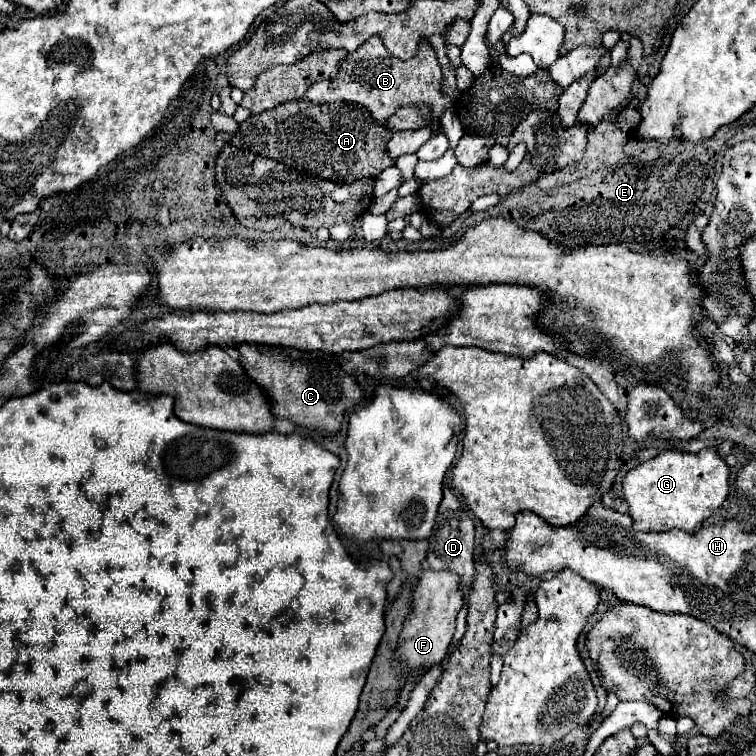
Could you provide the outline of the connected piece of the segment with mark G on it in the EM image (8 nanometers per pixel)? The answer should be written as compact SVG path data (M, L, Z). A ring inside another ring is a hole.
M704 448L698 454L682 452L682 450L666 450L656 454L652 460L646 460L632 468L624 478L624 500L628 502L628 516L632 518L634 532L666 532L672 528L694 532L702 526L702 522L718 508L728 496L728 476L730 468L718 456L716 448Z

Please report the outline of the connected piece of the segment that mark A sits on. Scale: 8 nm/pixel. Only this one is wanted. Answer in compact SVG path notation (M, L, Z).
M300 100L250 116L232 136L232 144L236 148L284 162L284 166L292 166L294 170L300 170L300 162L304 162L302 172L334 184L352 184L362 178L376 178L382 170L394 164L386 148L388 134L390 130L372 122L372 116L362 106L348 102L318 106L310 100Z

